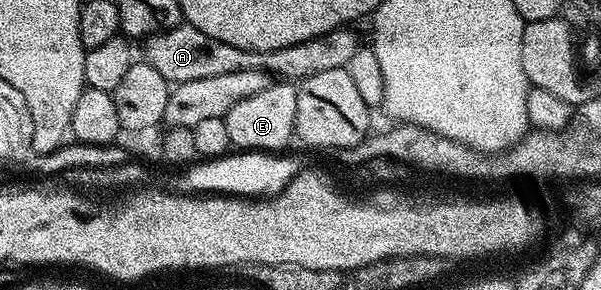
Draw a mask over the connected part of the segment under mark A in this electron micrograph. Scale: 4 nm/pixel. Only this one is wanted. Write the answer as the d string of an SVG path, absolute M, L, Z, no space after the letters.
M183 21L145 40L144 61L152 65L152 69L156 69L156 73L160 73L160 77L164 77L171 85L197 81L199 77L216 77L219 73L236 73L244 69L264 71L282 81L301 81L328 69L346 68L348 61L352 61L352 53L356 53L360 46L354 30L350 25L338 27L326 35L275 51L241 51L236 49L236 45L224 45L224 41L216 41L208 37L208 33L200 33L200 29Z

